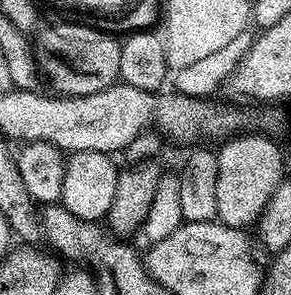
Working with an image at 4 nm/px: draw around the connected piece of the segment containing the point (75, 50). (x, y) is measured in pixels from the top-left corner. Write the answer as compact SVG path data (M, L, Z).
M52 24L42 28L35 33L36 40L34 36L34 57L39 75L48 79L53 93L65 97L89 96L120 80L121 41L113 33L88 24Z

